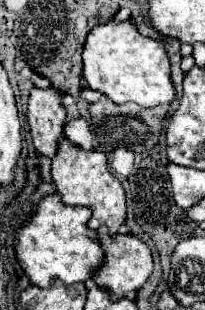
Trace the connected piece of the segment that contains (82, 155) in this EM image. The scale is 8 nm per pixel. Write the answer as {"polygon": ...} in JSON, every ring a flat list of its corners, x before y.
{"polygon":[[67,137,59,141,59,151,53,157,51,175,57,185,57,193,61,195,63,203,67,205,85,205,93,211,89,225,91,229,99,229,101,225,109,227,111,235,117,235,119,227,127,219,127,201,125,191,119,183,119,179,109,171,107,155,101,151,85,151,73,143,69,143]]}

